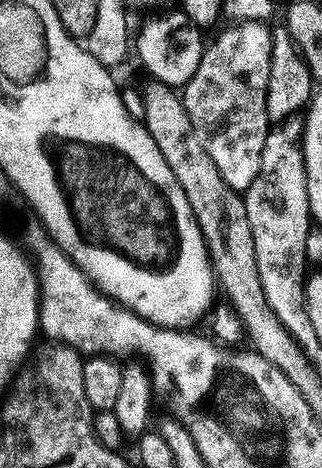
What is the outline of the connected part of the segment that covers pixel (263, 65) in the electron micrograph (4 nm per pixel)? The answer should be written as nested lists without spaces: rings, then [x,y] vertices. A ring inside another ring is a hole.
[[[262,20],[230,25],[234,26],[203,49],[196,76],[181,87],[180,93],[204,152],[212,156],[212,162],[231,188],[245,192],[261,172],[260,156],[264,156],[264,144],[272,129],[266,97],[274,36]]]

